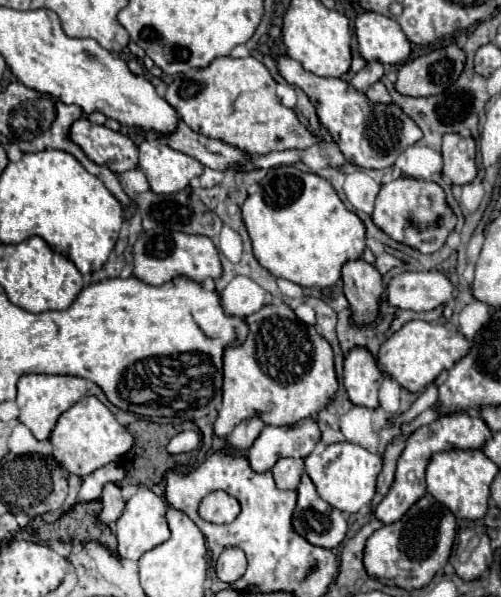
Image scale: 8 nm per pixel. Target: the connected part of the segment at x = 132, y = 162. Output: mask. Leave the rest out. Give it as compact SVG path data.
M78 119L72 123L68 137L88 155L90 161L106 165L114 173L138 167L138 147L128 135L90 123L88 119Z

